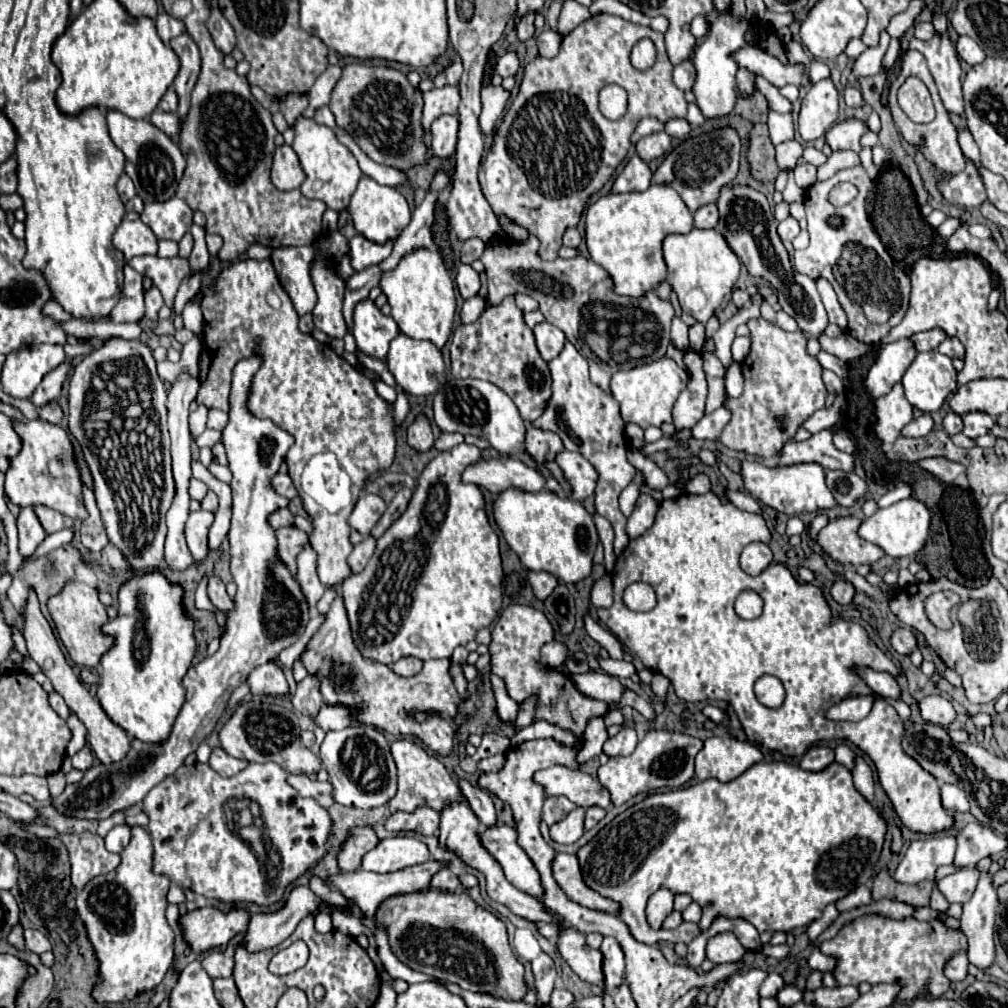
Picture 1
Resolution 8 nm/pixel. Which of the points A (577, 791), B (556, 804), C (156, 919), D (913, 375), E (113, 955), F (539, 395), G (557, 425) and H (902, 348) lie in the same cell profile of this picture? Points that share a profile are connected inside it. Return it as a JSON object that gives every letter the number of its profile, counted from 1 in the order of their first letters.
{"A":1,"B":2,"C":3,"D":4,"E":3,"F":5,"G":6,"H":7}

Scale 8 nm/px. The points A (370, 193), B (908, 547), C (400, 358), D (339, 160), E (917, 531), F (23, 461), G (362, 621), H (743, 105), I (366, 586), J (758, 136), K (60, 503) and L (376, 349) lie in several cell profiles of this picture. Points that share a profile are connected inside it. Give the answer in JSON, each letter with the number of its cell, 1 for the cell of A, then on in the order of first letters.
{"A":1,"B":2,"C":3,"D":4,"E":2,"F":5,"G":6,"H":7,"I":6,"J":8,"K":5,"L":9}

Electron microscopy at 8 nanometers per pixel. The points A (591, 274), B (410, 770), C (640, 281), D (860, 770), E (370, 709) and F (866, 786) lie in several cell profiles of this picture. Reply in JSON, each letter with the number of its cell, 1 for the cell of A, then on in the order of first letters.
{"A":1,"B":2,"C":3,"D":4,"E":5,"F":4}

